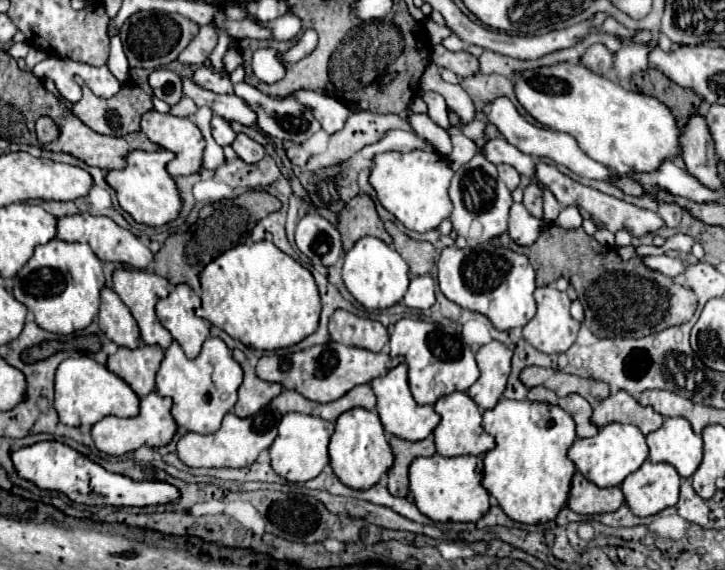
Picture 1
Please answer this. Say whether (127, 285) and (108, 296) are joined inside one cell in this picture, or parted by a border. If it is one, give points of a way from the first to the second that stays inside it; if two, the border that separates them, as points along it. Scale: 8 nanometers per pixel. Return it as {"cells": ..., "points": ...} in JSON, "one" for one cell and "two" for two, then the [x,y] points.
{"cells":"two","points":[[112,288],[119,295],[121,301],[131,310],[131,315],[133,315],[139,326],[142,344]]}

